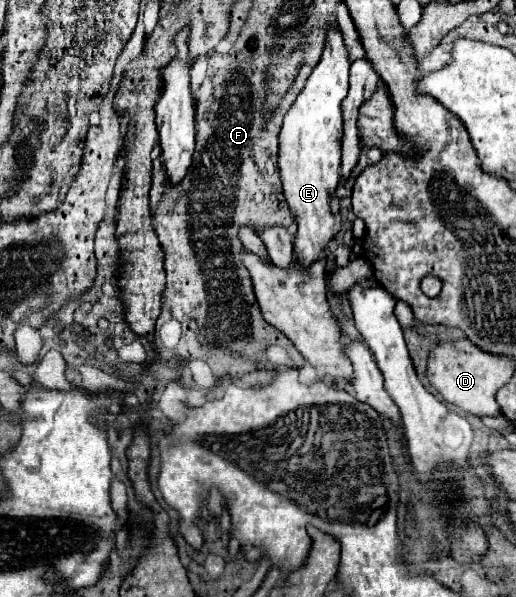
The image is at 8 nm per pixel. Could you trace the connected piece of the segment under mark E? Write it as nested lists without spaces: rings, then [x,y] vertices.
[[[328,24],[322,56],[306,80],[306,86],[284,116],[278,134],[278,170],[282,190],[292,216],[298,218],[298,234],[294,248],[300,256],[300,266],[322,258],[322,248],[340,230],[340,212],[336,186],[340,180],[340,138],[342,138],[342,100],[348,94],[350,48],[346,46],[340,28]]]

